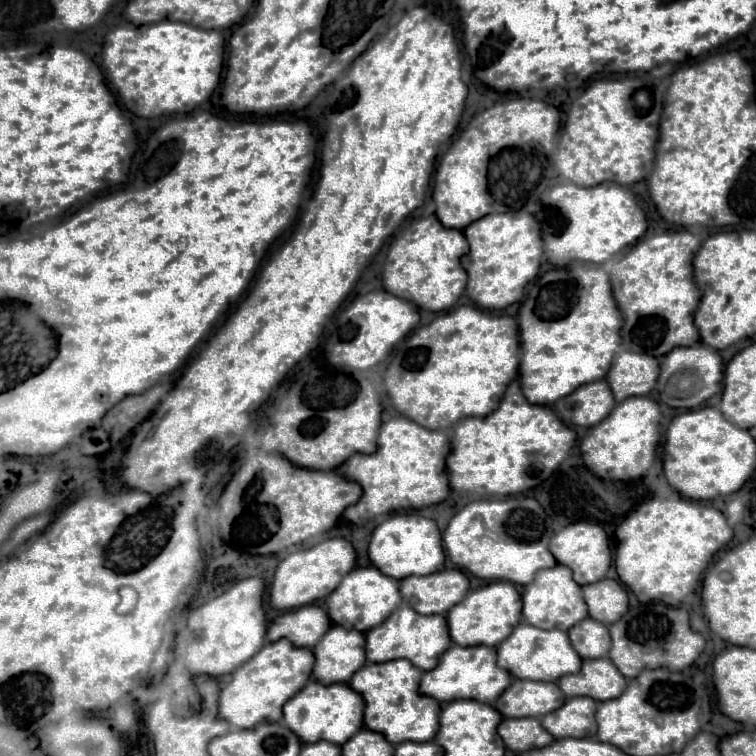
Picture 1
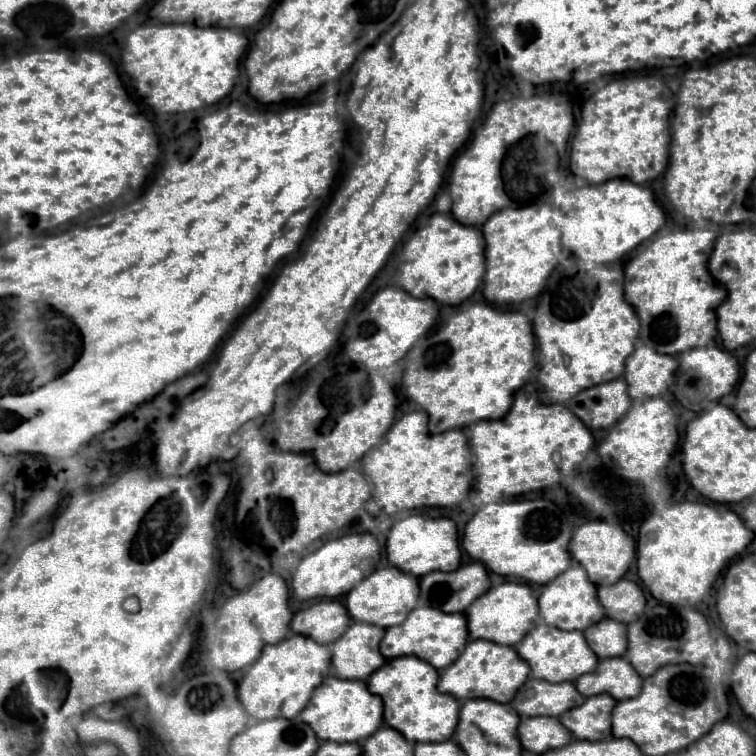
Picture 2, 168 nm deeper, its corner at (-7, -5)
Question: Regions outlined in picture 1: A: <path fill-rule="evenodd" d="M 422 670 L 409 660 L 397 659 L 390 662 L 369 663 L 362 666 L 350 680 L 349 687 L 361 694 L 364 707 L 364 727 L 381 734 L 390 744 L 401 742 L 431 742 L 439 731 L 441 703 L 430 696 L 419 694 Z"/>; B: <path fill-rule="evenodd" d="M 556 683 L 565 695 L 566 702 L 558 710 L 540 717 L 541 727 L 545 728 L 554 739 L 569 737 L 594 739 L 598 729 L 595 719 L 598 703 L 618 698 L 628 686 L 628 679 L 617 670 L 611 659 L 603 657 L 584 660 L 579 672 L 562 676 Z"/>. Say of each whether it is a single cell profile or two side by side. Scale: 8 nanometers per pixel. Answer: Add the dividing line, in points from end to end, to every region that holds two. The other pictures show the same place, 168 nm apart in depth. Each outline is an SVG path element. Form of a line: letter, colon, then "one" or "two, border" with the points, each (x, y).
A: one
B: two, border (566, 699), (584, 695), (591, 697), (597, 703)

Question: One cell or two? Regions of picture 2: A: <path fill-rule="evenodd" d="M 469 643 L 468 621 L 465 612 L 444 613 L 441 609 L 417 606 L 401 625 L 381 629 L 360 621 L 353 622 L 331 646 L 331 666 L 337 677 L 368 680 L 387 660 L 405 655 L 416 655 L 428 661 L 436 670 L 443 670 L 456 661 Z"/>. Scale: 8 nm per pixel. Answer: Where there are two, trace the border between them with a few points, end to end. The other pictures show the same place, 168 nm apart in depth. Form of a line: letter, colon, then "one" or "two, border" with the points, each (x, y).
A: two, border (385, 630), (378, 648), (386, 660)

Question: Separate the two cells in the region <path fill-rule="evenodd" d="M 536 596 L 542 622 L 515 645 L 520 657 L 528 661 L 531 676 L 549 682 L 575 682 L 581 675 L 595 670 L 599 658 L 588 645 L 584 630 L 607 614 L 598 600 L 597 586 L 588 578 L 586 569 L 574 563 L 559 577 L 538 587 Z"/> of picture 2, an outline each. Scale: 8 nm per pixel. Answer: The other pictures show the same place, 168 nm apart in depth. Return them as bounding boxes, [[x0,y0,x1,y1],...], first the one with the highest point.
[[536,563,607,631],[515,622,599,682]]

